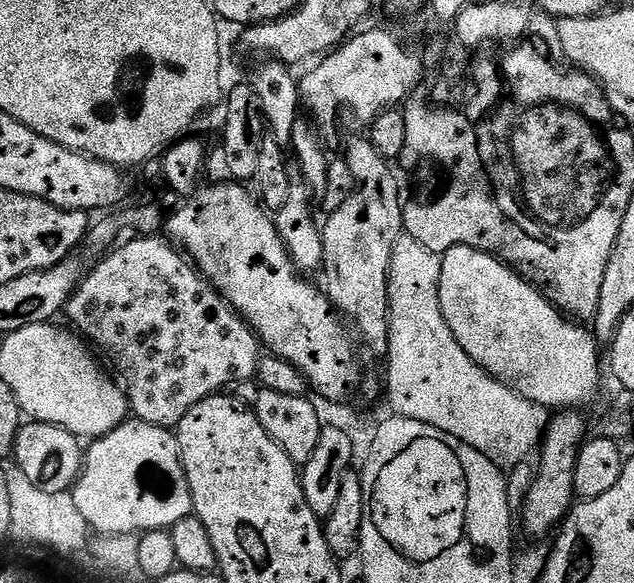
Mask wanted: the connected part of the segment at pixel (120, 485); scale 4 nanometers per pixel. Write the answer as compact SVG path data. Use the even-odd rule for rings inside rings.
M127 419L89 442L72 494L77 510L98 535L169 530L194 512L177 436L170 429L137 419Z

